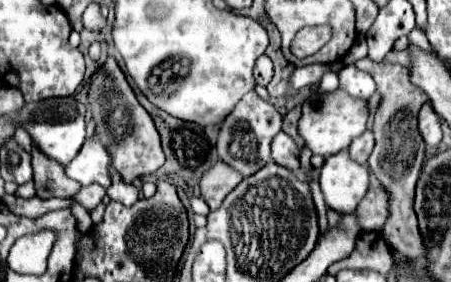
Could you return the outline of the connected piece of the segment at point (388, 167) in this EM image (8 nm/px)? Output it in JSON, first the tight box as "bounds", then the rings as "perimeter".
{"bounds":[355,57,427,261],"perimeter":[[[367,57],[357,61],[355,65],[375,79],[377,91],[381,93],[381,103],[375,107],[375,119],[371,129],[375,135],[375,147],[369,157],[371,173],[391,195],[391,215],[381,235],[397,253],[423,261],[427,259],[427,247],[417,227],[417,215],[413,211],[413,195],[421,163],[425,157],[425,141],[417,129],[417,115],[421,105],[427,101],[427,95],[411,83],[411,73],[403,65],[371,63]]]}

